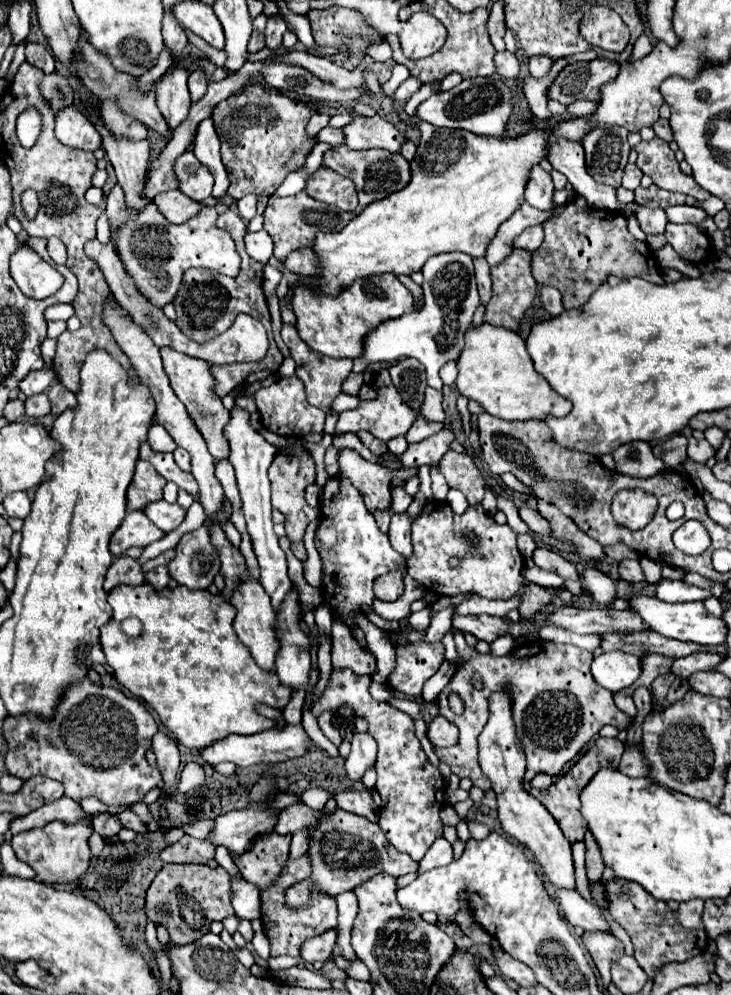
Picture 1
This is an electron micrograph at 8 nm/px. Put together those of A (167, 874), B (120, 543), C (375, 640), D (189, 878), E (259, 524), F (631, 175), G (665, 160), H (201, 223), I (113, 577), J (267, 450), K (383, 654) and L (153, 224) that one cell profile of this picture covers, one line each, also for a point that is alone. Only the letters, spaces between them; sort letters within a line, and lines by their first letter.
A D
B
C K
E J
F
G
H L
I

